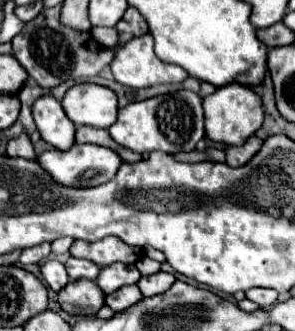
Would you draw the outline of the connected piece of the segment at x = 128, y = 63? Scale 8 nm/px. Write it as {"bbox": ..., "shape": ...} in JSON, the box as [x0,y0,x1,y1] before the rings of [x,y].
{"bbox":[109,33,189,89],"shape":[[[149,33],[117,47],[109,67],[117,83],[133,89],[159,83],[181,83],[189,77],[179,65],[169,65],[155,57],[153,37]]]}

